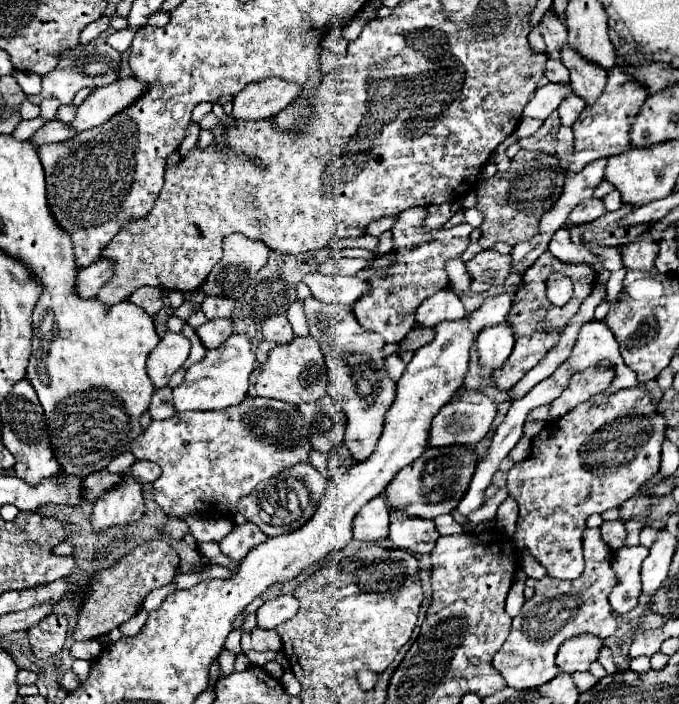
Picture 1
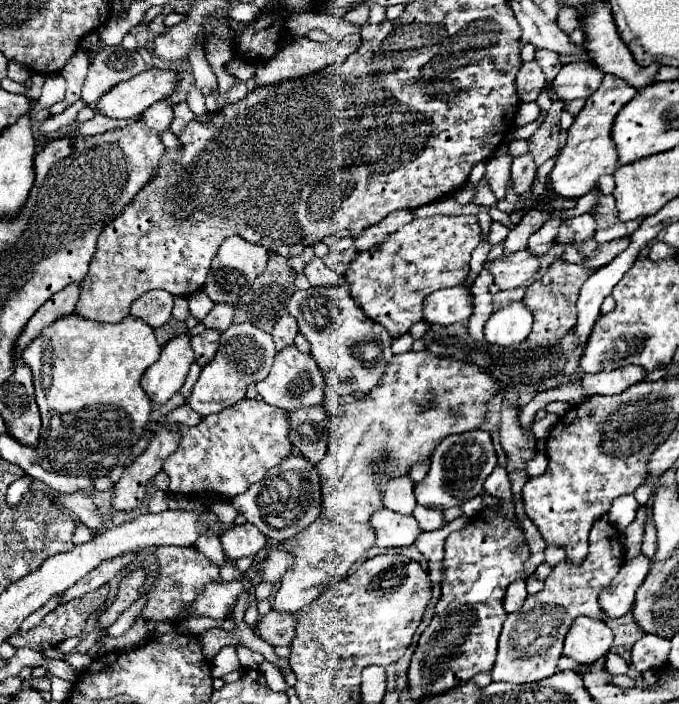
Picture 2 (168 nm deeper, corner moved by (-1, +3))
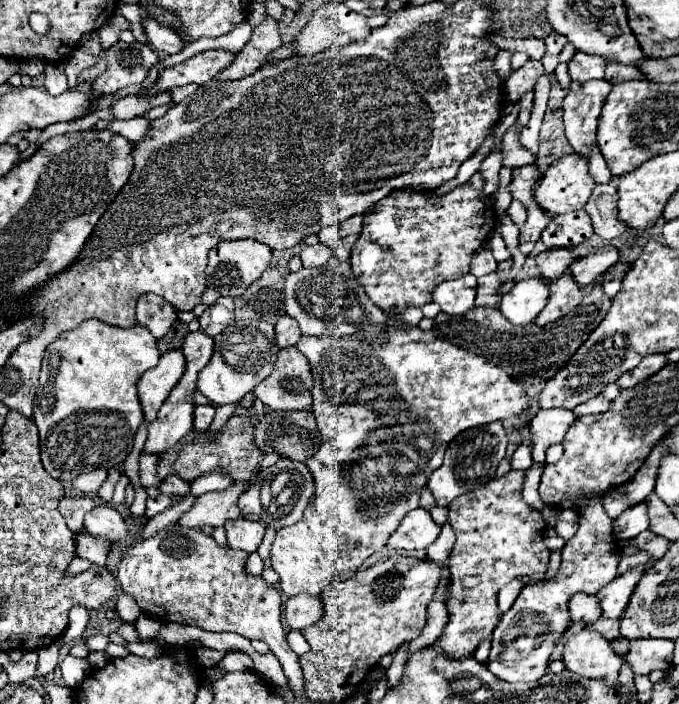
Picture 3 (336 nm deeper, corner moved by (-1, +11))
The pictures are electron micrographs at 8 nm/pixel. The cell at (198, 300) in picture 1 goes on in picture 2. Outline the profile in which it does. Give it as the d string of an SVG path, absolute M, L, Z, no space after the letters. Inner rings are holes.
M196 291L196 293L190 295L188 305L190 305L190 315L196 317L198 321L202 321L208 315L208 311L212 309L214 301L204 291Z

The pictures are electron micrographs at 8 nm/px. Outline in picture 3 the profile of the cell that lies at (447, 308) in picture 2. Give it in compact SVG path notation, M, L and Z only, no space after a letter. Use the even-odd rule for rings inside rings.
M470 273L454 281L444 281L434 289L434 301L448 315L464 315L468 309L474 309L476 285L476 277Z

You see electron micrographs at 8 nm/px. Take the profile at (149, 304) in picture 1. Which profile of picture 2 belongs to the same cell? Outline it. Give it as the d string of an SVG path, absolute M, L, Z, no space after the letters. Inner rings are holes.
M154 289L144 293L144 297L138 297L132 303L130 313L134 317L144 319L150 327L156 327L156 325L164 325L170 319L172 303L174 303L174 297L168 291Z

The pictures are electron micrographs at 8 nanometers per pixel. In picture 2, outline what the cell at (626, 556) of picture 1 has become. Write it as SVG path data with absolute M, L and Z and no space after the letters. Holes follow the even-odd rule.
M642 553L632 557L632 561L624 561L616 579L600 593L600 607L606 611L608 617L622 617L632 609L634 595L644 583L648 571L650 559Z

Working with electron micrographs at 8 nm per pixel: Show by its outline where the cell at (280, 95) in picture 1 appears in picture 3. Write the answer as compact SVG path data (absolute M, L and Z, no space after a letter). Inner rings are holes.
M330 1L322 5L312 21L296 35L292 43L298 45L296 55L314 55L318 51L330 49L332 45L348 45L354 41L364 41L372 27L366 19L344 3Z

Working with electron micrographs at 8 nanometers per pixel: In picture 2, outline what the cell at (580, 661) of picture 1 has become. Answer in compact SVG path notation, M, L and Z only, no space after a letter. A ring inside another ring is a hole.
M578 617L564 641L564 655L576 663L594 663L608 653L612 641L614 633L604 621Z

